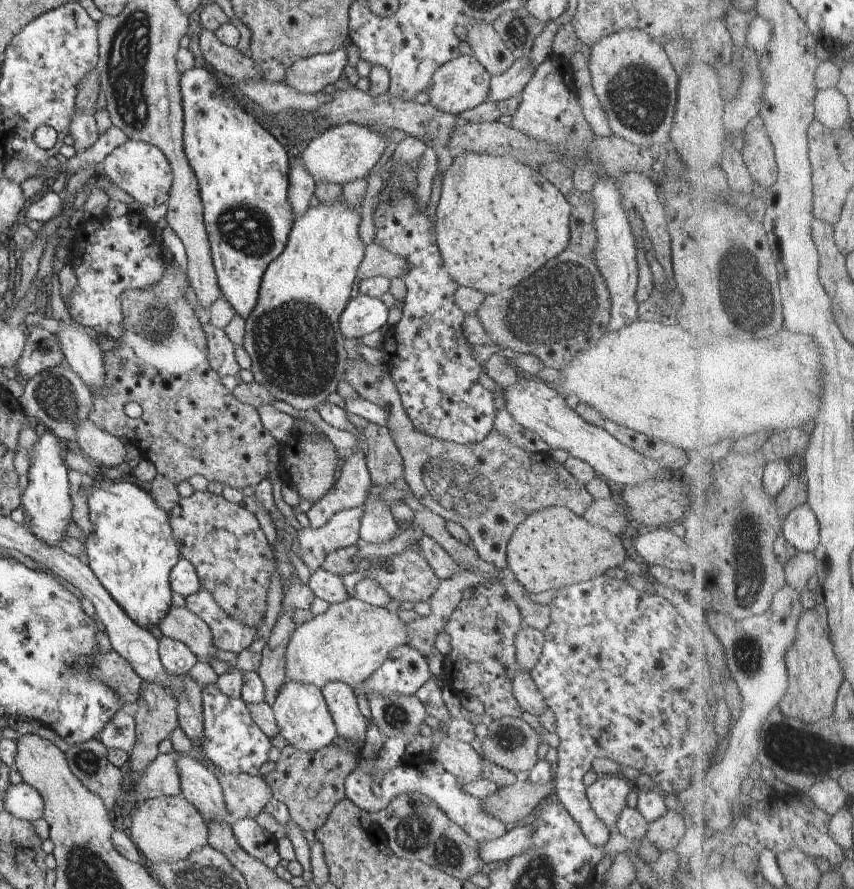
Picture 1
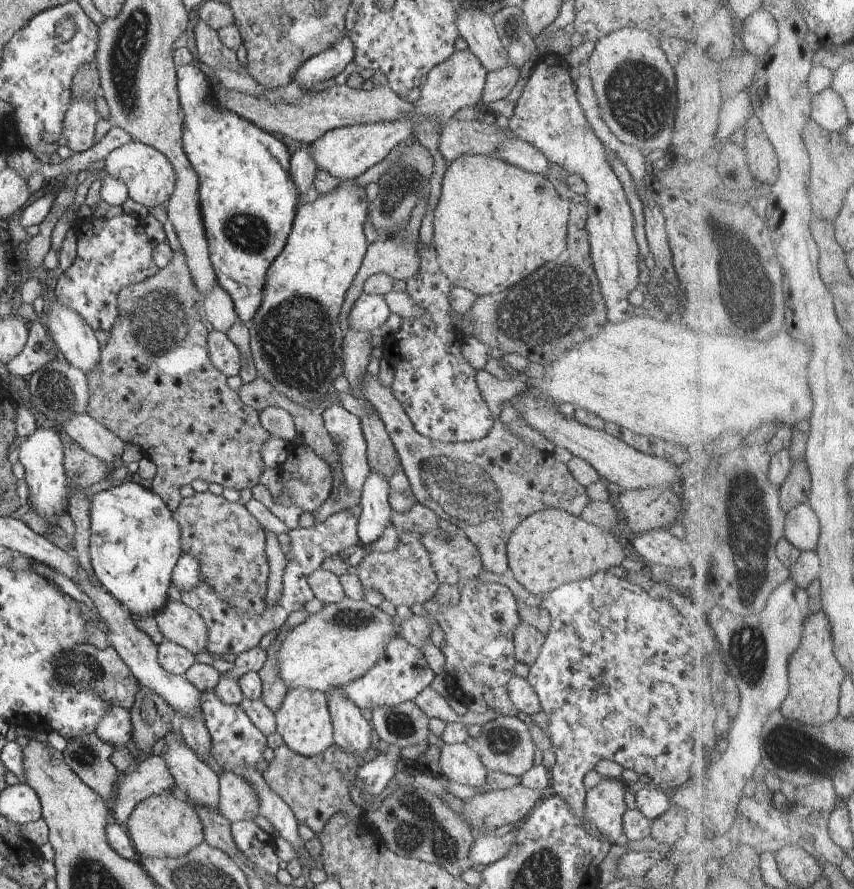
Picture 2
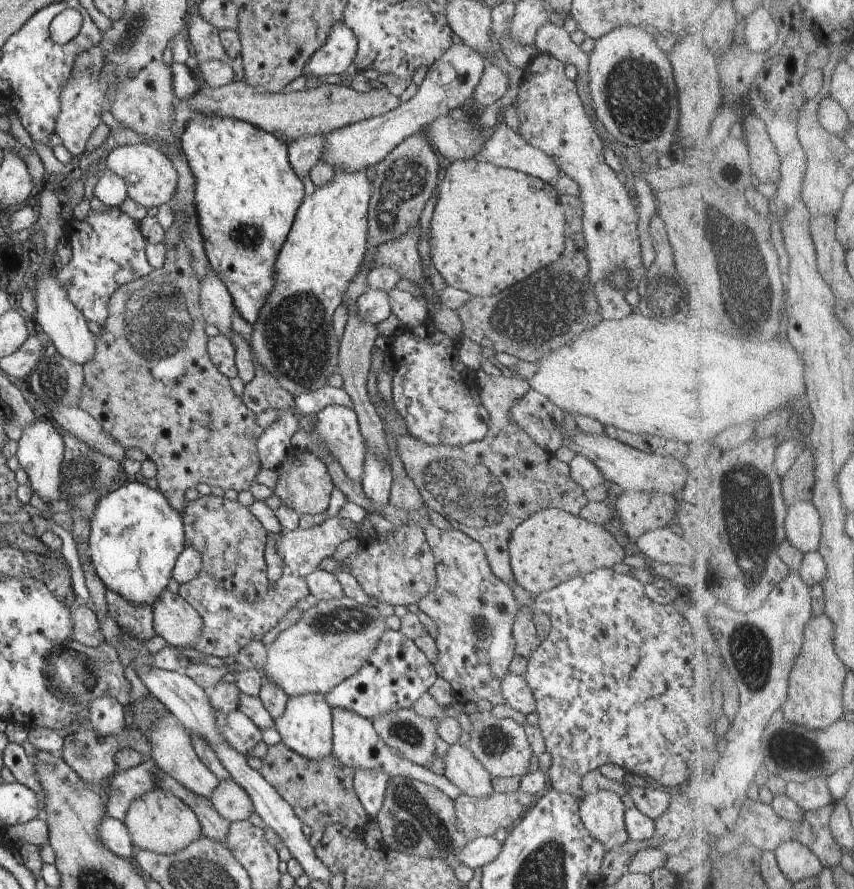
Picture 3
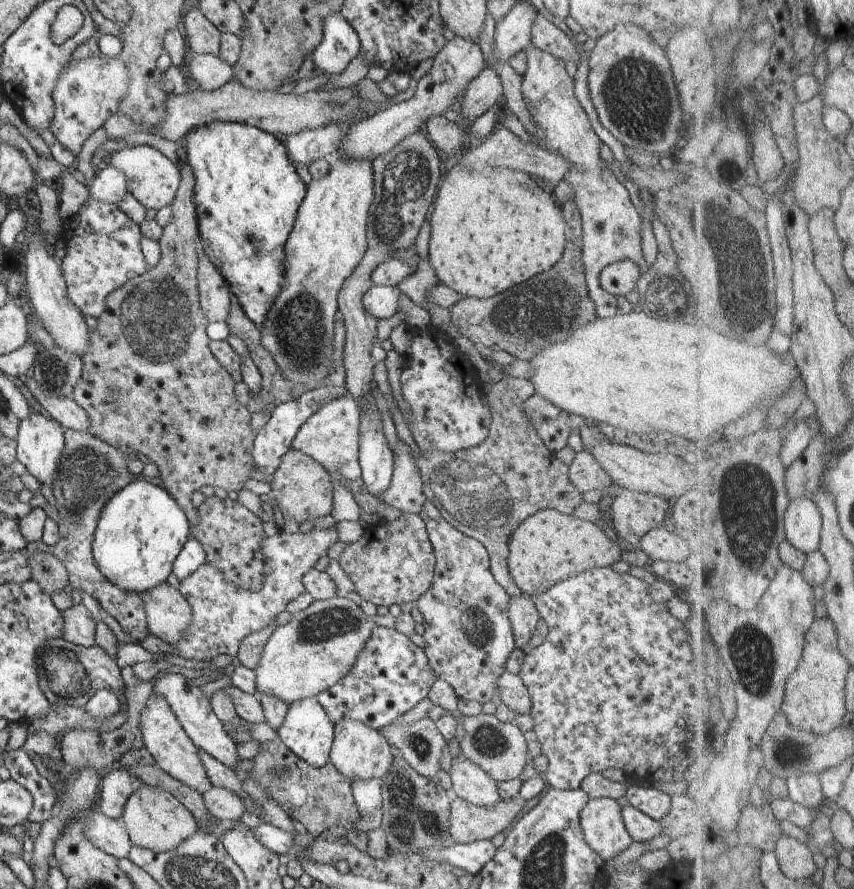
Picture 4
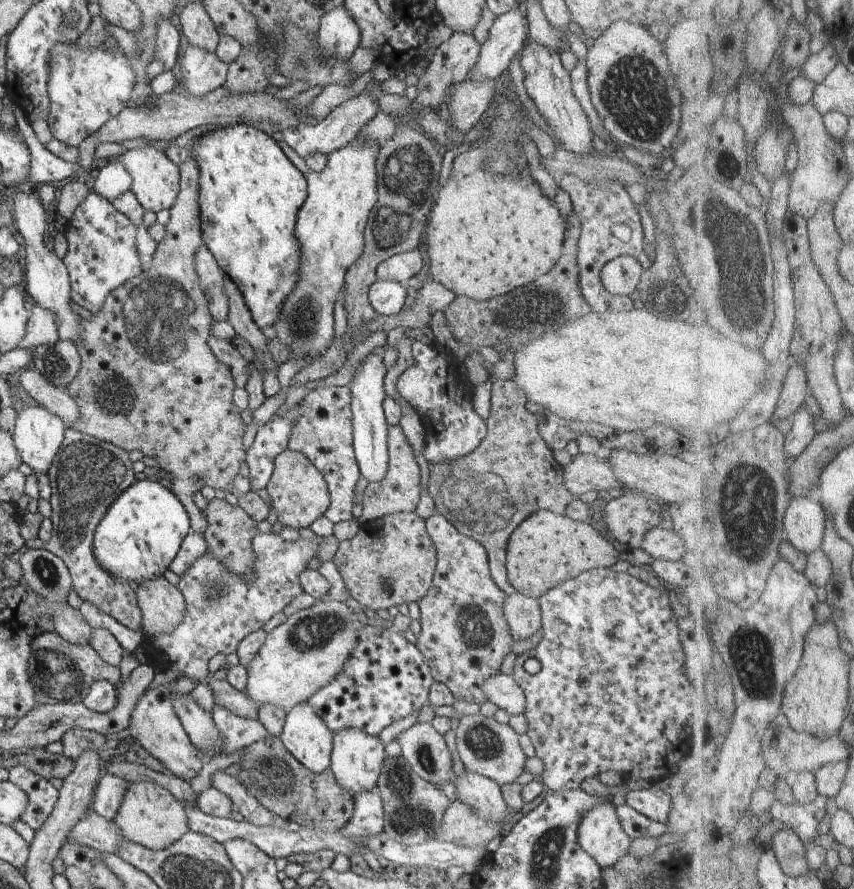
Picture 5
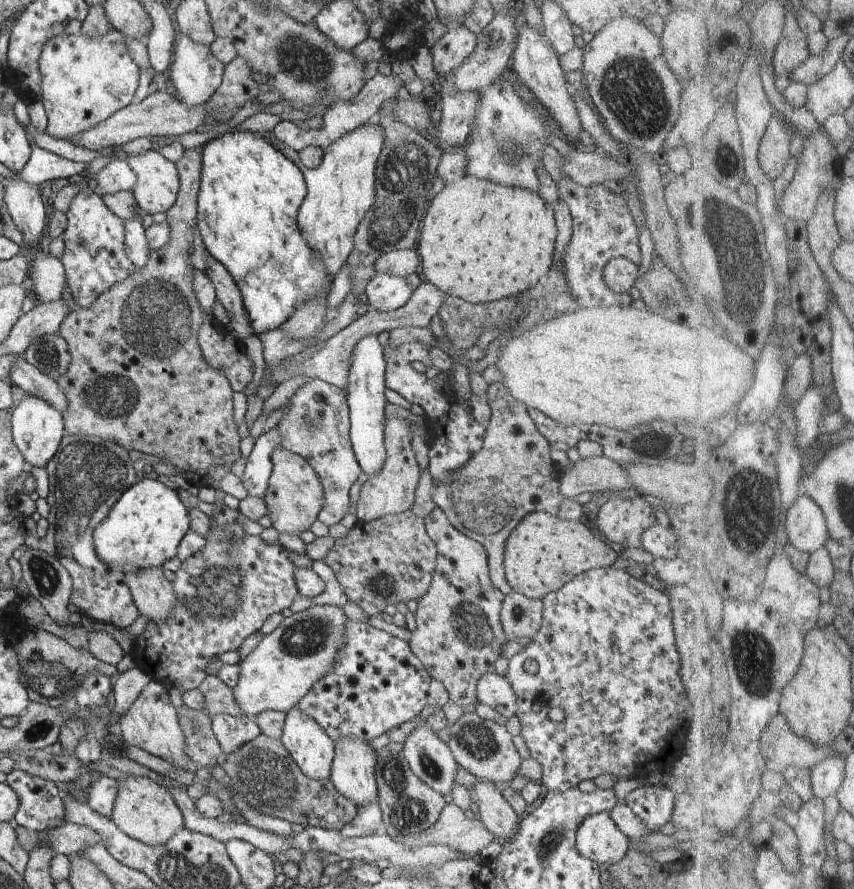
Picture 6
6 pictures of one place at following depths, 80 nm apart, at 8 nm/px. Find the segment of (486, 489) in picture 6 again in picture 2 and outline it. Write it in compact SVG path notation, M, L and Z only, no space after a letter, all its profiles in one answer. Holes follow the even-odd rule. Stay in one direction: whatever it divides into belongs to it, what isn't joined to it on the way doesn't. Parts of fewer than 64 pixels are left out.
M484 369L477 370L475 383L489 404L495 419L493 427L483 439L469 443L443 443L421 435L414 428L402 405L396 400L391 387L383 386L378 377L366 372L359 386L364 400L380 414L415 499L421 505L432 509L438 517L458 525L462 534L478 549L486 572L494 576L502 576L509 569L507 557L509 536L529 514L556 506L580 517L584 507L589 503L589 498L585 486L572 476L570 469L564 463L554 459L551 453L532 448L504 428L499 417L502 408L507 406L512 398L518 396L527 385L517 379L498 379Z

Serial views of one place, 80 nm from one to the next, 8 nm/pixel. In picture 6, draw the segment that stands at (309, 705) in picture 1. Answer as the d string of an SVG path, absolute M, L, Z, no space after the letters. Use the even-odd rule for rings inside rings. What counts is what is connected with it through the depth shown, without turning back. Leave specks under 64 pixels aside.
M294 707L286 713L281 742L308 779L320 781L331 778L335 742L310 716Z

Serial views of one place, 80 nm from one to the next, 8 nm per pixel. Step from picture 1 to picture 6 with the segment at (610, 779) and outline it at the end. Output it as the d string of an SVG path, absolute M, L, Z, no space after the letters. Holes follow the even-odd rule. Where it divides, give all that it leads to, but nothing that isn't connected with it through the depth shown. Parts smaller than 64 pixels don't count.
M608 811L587 816L577 828L577 851L600 864L616 864L630 848L631 839L616 827Z

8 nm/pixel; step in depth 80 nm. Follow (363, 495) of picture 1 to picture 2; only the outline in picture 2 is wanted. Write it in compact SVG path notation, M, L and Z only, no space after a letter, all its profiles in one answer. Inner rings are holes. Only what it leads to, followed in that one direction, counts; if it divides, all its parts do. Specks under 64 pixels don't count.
M341 404L327 407L321 414L323 423L334 442L340 442L342 446L342 480L339 489L326 499L312 514L316 523L324 522L329 516L344 509L351 509L354 513L359 511L358 504L361 502L361 492L368 475L371 473L367 461L367 442L363 435L361 420L344 409Z

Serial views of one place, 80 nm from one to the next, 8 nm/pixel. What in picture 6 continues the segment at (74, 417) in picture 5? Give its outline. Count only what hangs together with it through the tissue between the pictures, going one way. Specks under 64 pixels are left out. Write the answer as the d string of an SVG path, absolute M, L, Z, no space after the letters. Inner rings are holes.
M18 355L15 377L18 387L33 392L42 400L46 400L60 413L64 408L68 408L68 400L66 400L66 396L64 396L64 392L62 392L57 382L48 380L48 374L29 364L22 355Z

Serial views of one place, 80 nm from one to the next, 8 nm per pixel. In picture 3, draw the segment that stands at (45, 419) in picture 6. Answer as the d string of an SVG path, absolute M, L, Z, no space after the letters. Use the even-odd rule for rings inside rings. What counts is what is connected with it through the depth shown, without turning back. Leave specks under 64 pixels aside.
M36 420L30 426L22 430L20 440L17 442L15 457L19 460L20 466L25 469L33 492L36 492L46 504L51 506L52 500L59 500L61 496L61 472L65 444L63 437L58 434L50 420Z

